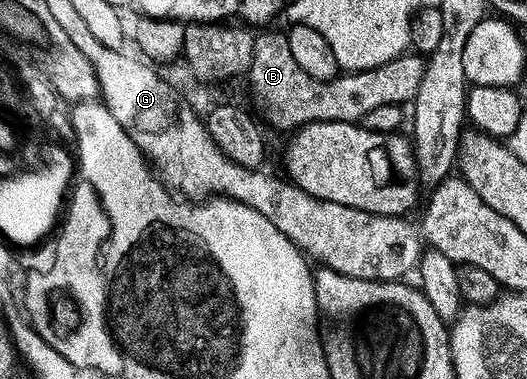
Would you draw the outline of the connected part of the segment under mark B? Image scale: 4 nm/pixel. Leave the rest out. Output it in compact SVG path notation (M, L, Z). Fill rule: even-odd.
M258 33L254 37L254 54L251 56L251 64L247 68L247 75L249 74L249 90L253 93L253 98L257 101L256 113L266 118L271 125L277 130L289 130L288 132L296 131L298 128L311 124L312 122L356 122L360 123L361 118L365 118L368 114L373 114L376 110L381 110L384 106L393 106L396 102L405 102L405 104L412 103L413 98L419 92L419 84L423 80L423 72L425 71L426 59L421 54L416 52L406 52L401 55L400 58L393 58L387 64L383 64L374 70L359 70L356 72L345 72L336 78L332 78L330 82L323 82L321 80L315 80L311 76L307 76L307 72L303 72L303 68L299 68L299 64L295 64L295 60L291 56L291 44L288 37L284 33L281 34L261 34Z

